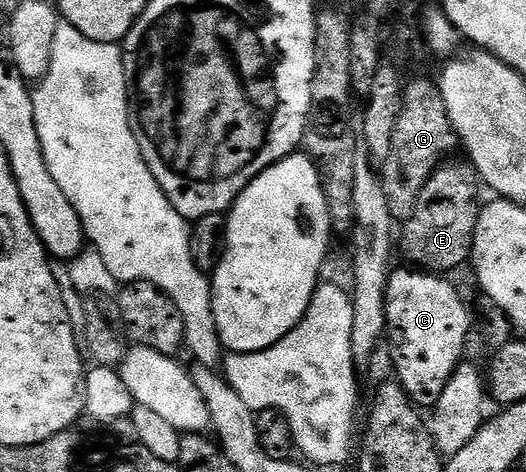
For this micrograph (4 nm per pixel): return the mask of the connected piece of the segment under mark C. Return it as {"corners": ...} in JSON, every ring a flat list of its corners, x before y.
{"corners":[[405,268,409,270,394,269,389,275,389,283,387,284,387,292,385,293,385,311,387,312,387,343,389,342,389,354,393,357,393,366,397,369,395,374,396,381,401,383,401,387,409,394,409,399,413,401,413,405,418,408,432,408,437,405,439,396,443,396,443,388,447,388,447,380,451,380,451,376,455,372,455,368,460,366,465,354,465,341,469,338,469,318,471,322,471,310,465,307,465,302,461,299,461,294,448,281,448,277,432,272,426,272,420,268]]}

